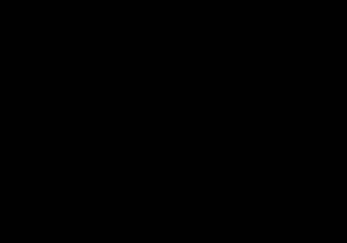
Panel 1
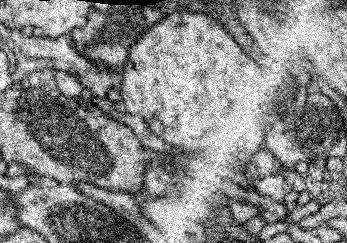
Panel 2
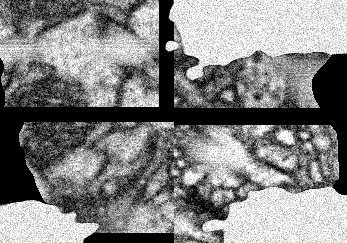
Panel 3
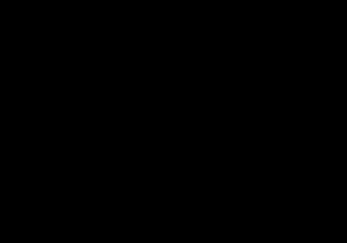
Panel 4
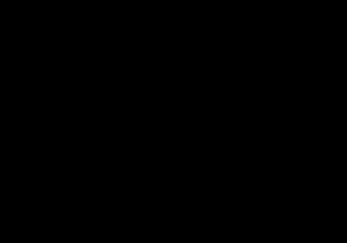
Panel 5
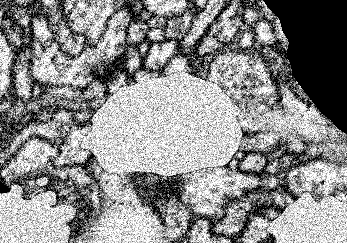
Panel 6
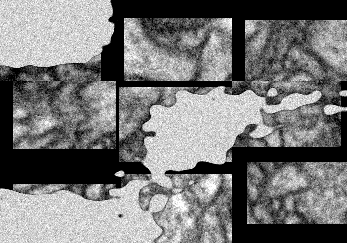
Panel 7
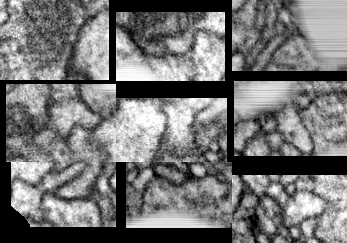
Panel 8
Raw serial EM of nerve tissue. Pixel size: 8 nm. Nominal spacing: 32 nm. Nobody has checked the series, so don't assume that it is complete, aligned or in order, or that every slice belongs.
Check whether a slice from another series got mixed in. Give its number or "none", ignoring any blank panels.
2

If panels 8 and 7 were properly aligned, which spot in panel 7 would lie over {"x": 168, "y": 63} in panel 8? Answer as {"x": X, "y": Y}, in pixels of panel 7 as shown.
{"x": 178, "y": 54}

